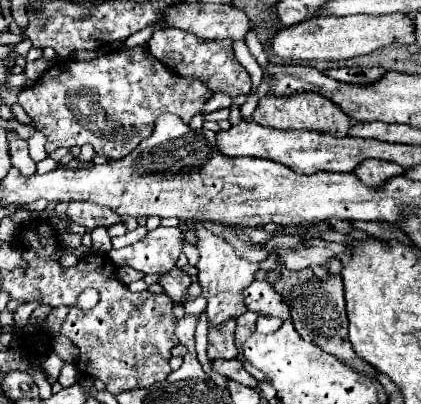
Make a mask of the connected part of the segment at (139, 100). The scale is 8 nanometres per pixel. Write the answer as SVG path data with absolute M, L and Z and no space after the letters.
M134 47L128 51L114 51L104 57L96 57L92 61L60 59L32 87L24 87L18 93L18 105L22 105L22 109L36 121L36 129L46 135L46 153L52 153L58 147L82 147L90 143L98 155L120 159L136 149L138 143L152 133L158 115L174 113L184 123L190 123L190 119L202 111L210 97L212 91L208 91L200 81L174 75L164 63L152 57L148 47Z

